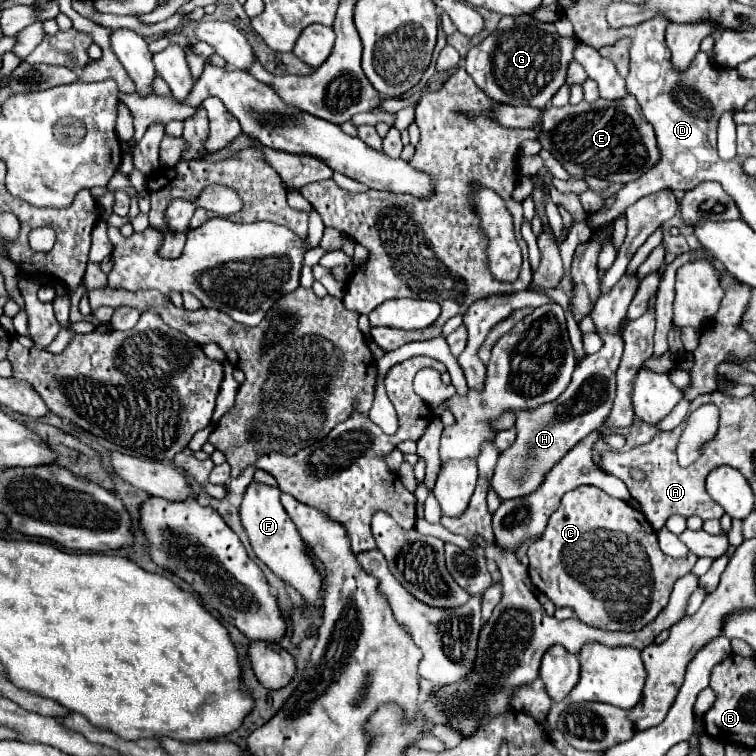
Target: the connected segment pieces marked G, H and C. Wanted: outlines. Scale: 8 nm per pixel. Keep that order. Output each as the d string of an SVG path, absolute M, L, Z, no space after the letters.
M506 15L500 19L494 33L470 49L470 55L464 59L464 69L492 99L506 105L530 105L542 109L548 107L558 87L566 83L566 69L573 60L578 41L575 37L558 37L556 43L559 55L556 55L556 45L544 45L544 41L540 41L538 21L528 15Z
M624 277L616 283L616 287L600 295L600 299L594 303L590 311L590 319L596 325L596 331L600 339L604 341L604 347L594 353L578 359L572 383L556 399L554 403L546 403L538 409L518 409L516 411L516 429L518 437L510 449L502 453L498 459L492 487L502 493L502 497L520 497L532 493L544 479L544 475L584 437L588 437L594 429L600 429L610 411L612 411L612 399L616 397L616 371L620 365L620 355L624 349L624 341L620 335L620 323L626 317L628 305L636 293L636 277Z
M592 485L576 487L576 491L568 491L562 497L560 507L552 513L544 535L528 547L528 559L528 573L538 591L548 595L556 607L572 607L580 621L604 631L638 631L654 621L666 607L676 579L690 573L698 561L694 553L686 559L664 555L658 547L656 531L638 509Z

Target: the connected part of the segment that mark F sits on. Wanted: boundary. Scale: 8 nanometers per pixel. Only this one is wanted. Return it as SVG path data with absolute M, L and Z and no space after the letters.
M254 479L244 493L244 501L240 505L240 517L258 559L264 561L282 581L290 583L308 603L320 605L322 579L304 551L304 541L298 535L298 529L294 527L280 502L280 489L258 483Z

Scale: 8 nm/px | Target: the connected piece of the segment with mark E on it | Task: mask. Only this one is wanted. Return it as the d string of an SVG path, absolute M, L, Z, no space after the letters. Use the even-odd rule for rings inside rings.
M632 95L618 101L598 99L594 103L582 101L580 105L548 107L542 117L538 139L542 147L546 147L558 163L564 165L570 177L598 177L618 185L636 181L658 161L660 155L652 125L640 115L640 105ZM620 115L626 117L624 123L616 119Z

